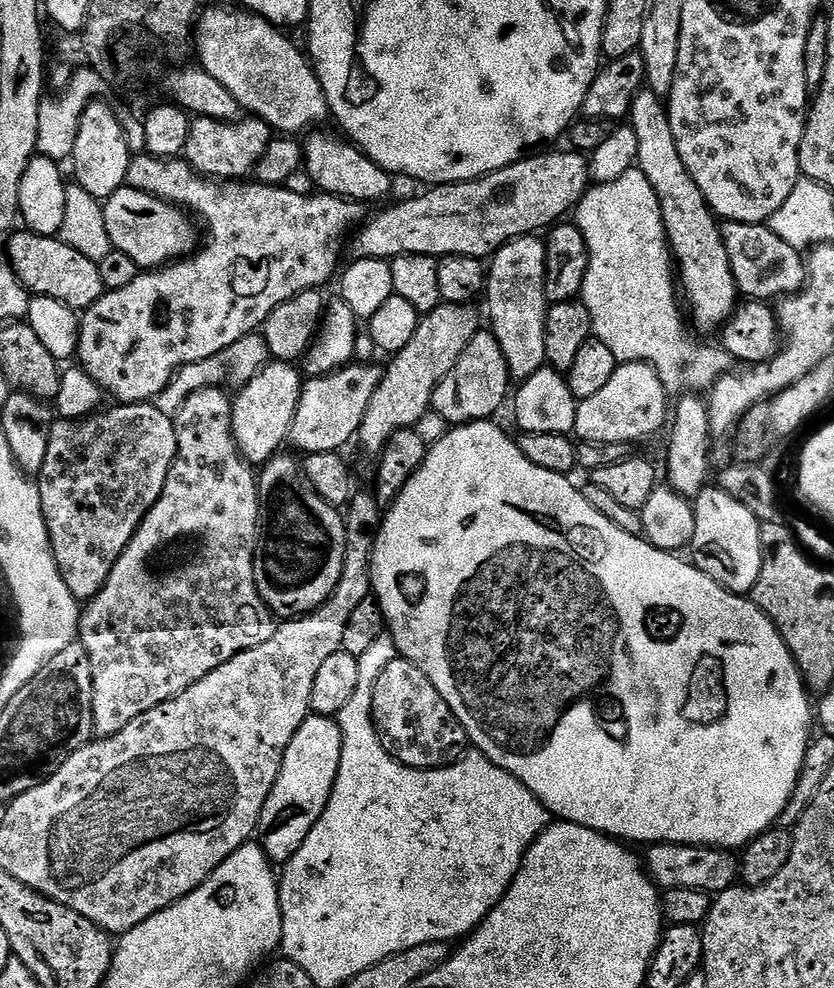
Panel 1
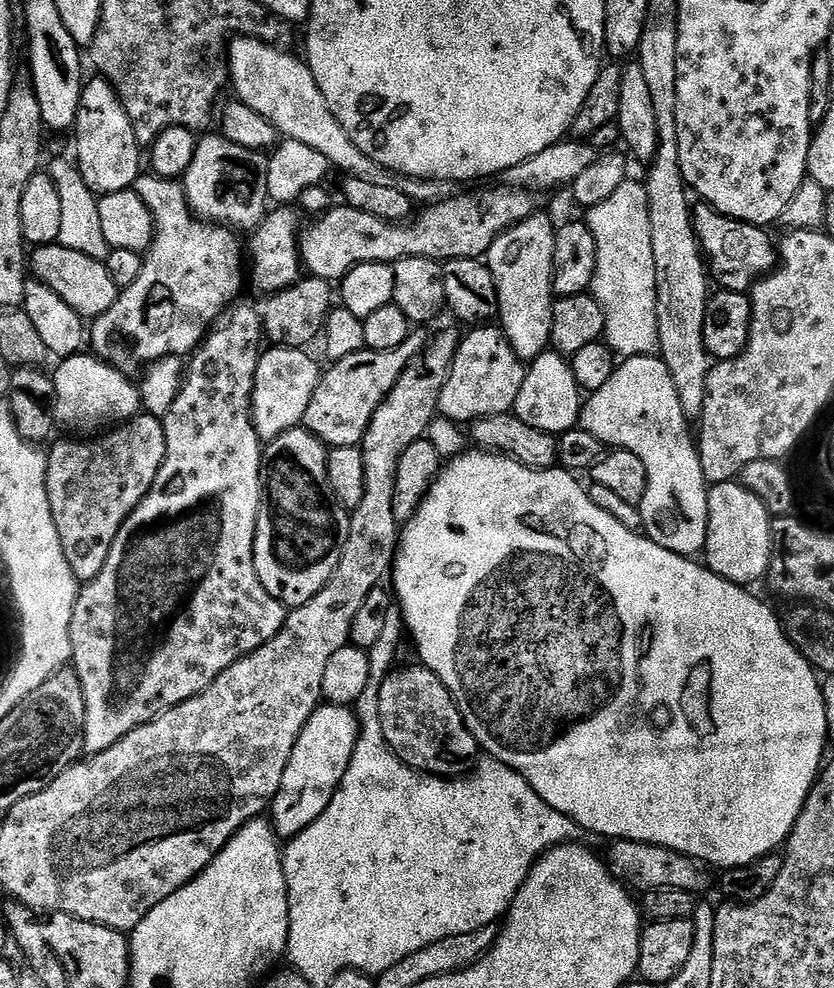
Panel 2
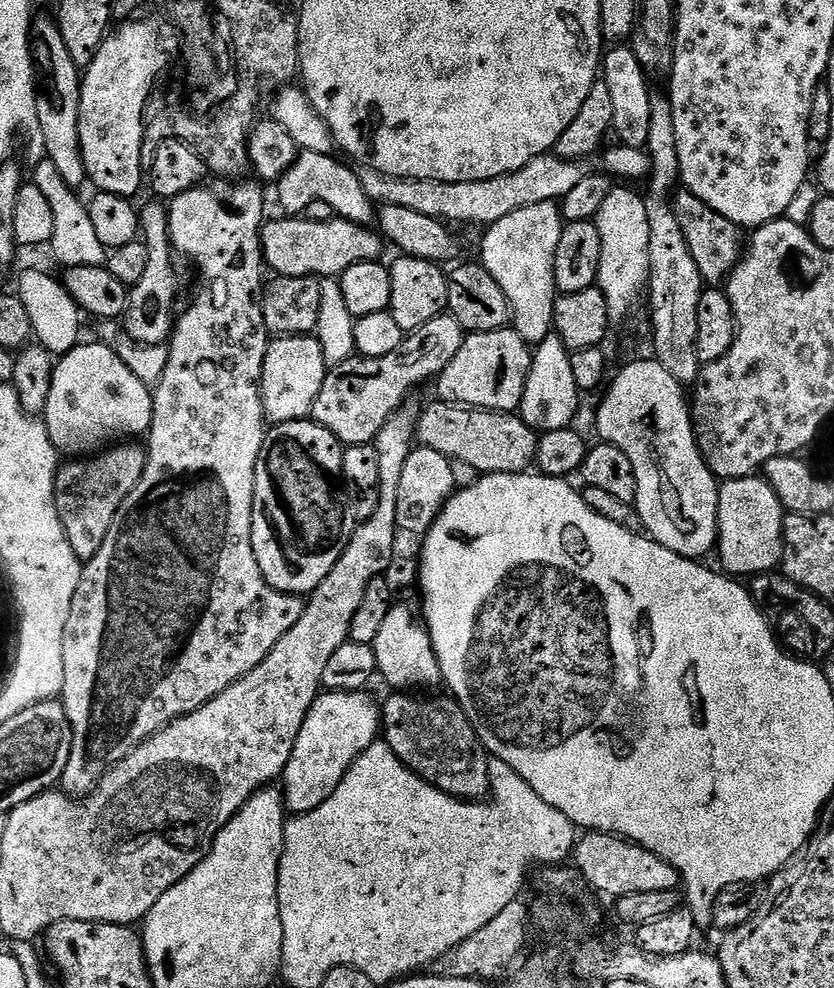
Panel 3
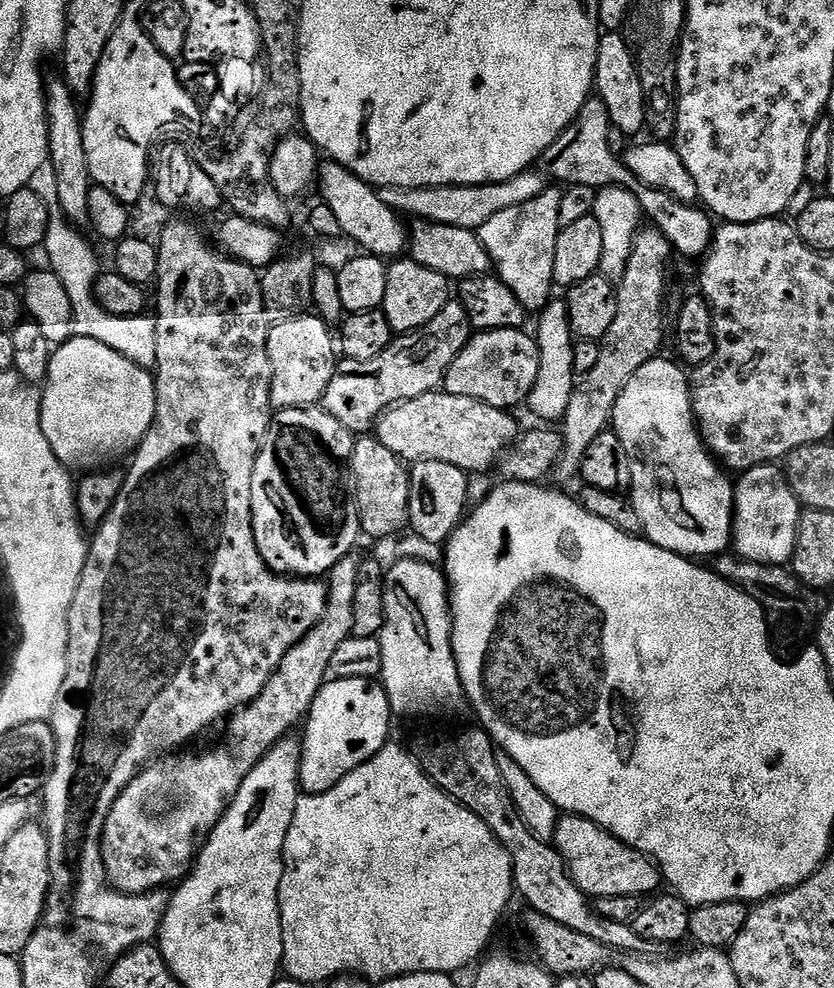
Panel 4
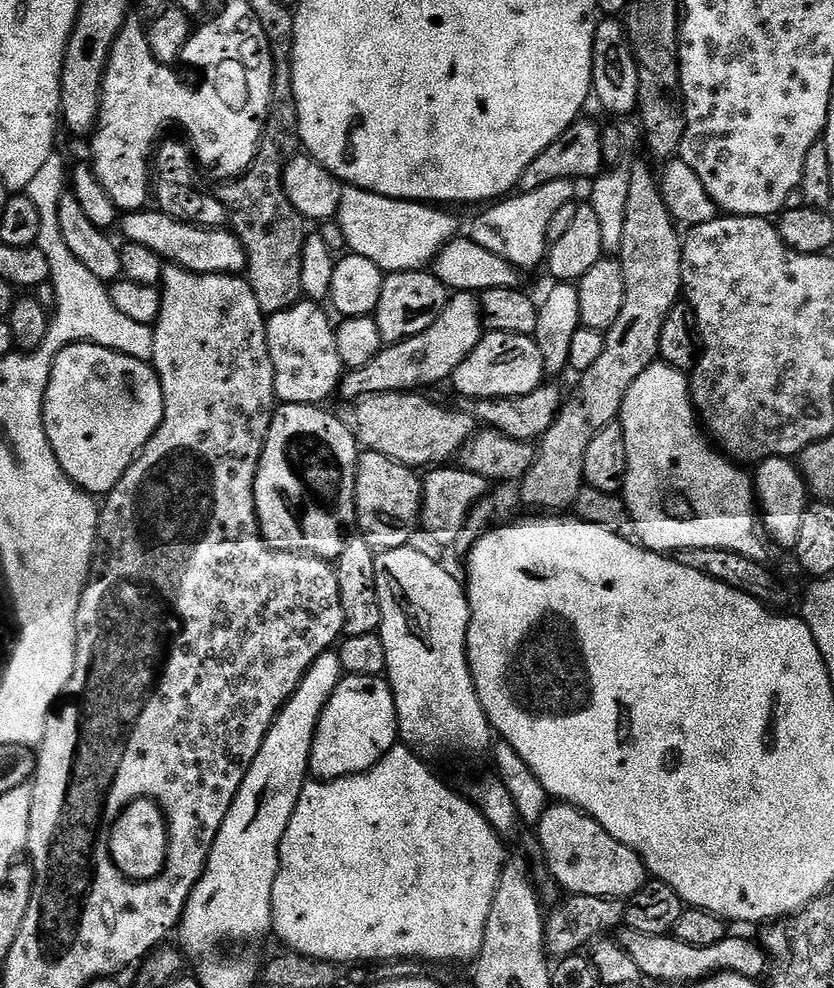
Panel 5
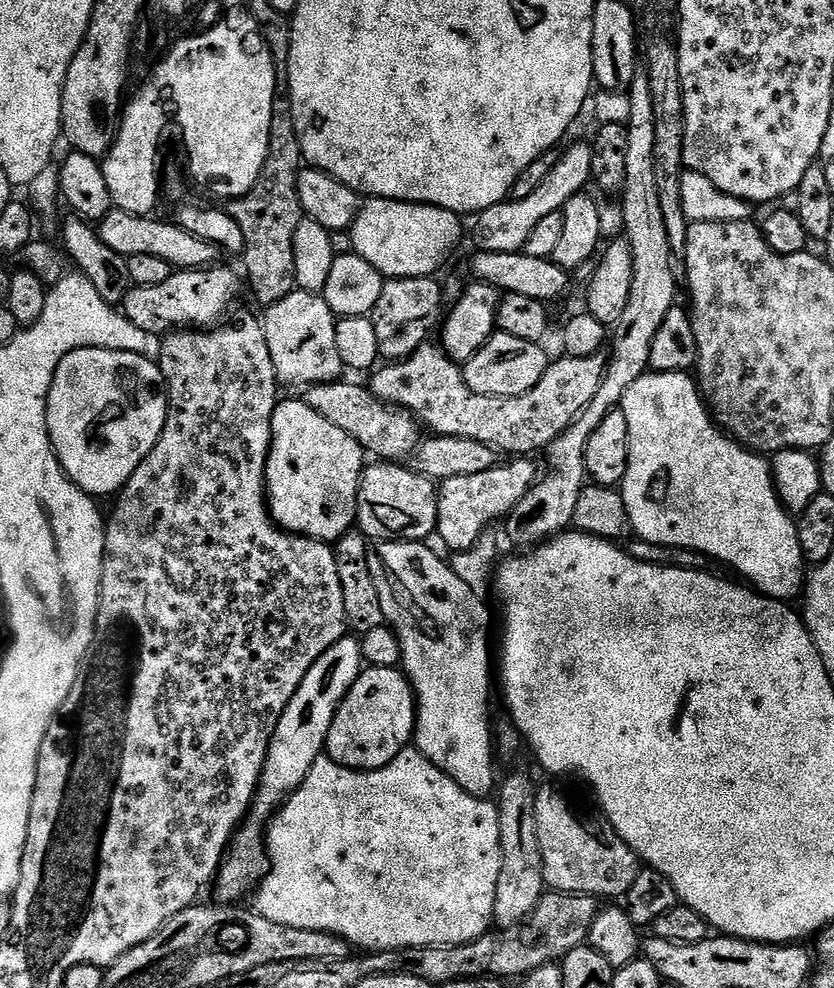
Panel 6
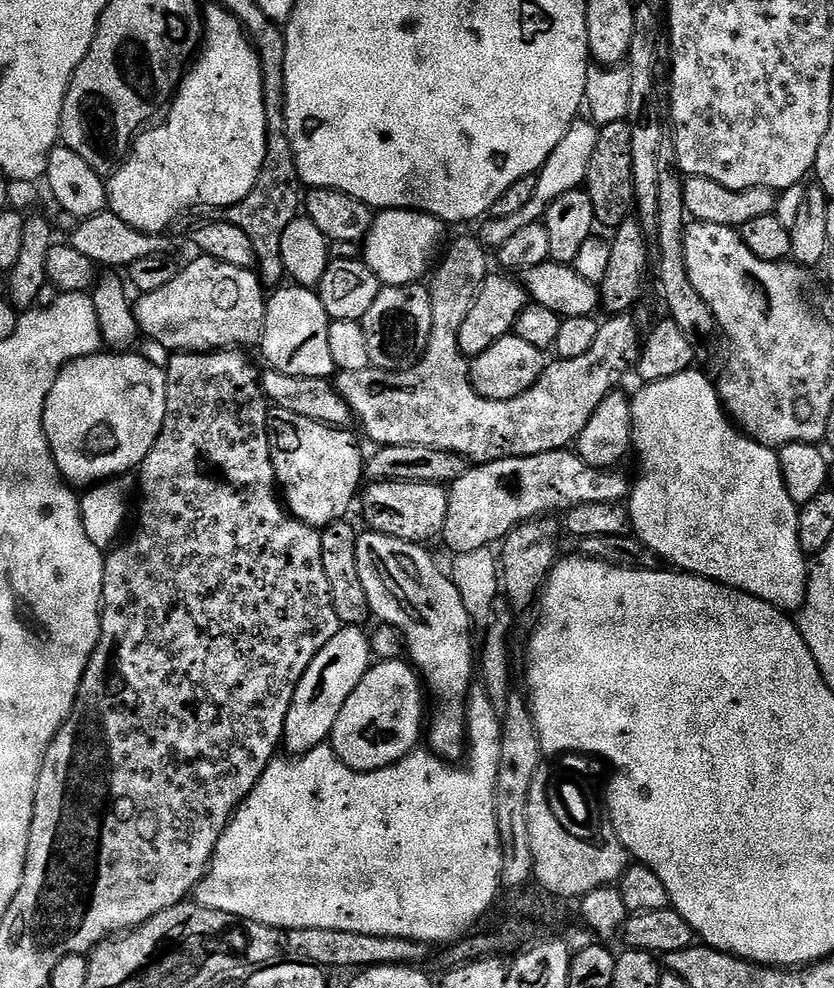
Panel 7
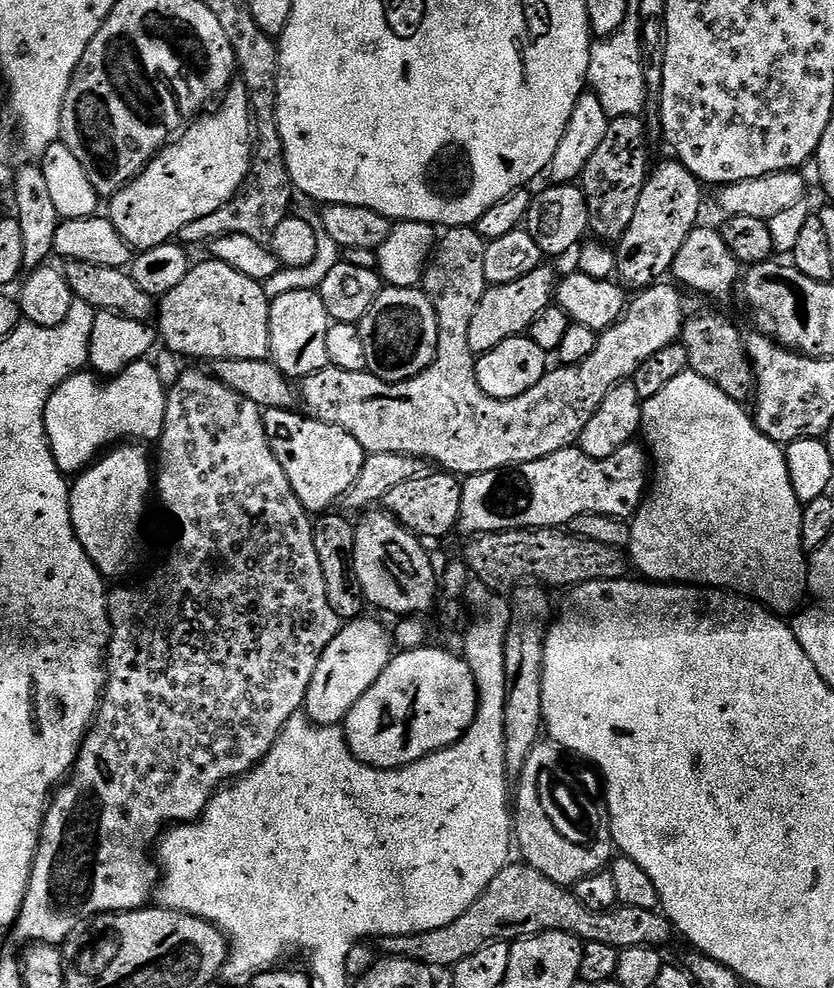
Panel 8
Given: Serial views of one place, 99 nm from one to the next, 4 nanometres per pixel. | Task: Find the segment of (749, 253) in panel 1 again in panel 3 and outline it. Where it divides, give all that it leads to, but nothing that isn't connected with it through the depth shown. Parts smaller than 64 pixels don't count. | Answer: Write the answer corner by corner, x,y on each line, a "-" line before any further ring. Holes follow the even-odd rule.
684,188
677,191
673,195
672,201
675,218
678,219
678,224
682,226
682,234
686,237
694,262
698,265
700,277
710,286
723,283
739,264
743,255
743,229
739,225
730,222
724,215
718,214
688,189

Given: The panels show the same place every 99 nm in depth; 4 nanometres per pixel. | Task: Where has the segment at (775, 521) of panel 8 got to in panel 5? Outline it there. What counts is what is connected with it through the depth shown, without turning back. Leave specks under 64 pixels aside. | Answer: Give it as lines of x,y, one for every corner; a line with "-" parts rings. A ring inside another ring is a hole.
657,362
638,374
634,386
630,386
626,394
618,419
626,434
628,463
622,495
634,518
636,540
643,547
661,554
675,554
683,548
717,548
737,552
757,562
767,561
770,544
762,538
753,477
749,473
747,476
743,467
737,466
710,443
698,423
689,377
681,369

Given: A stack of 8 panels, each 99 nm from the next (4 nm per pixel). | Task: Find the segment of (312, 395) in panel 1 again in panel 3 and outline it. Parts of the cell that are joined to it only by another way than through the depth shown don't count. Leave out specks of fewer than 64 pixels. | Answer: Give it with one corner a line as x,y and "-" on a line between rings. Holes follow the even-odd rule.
445,314
430,318
426,326
407,333
402,346
391,354
382,354
382,358
356,354
340,365
329,367
322,390
318,390
318,398
314,398
311,419
326,426
345,446
373,443
392,413
407,401
404,399
408,391
427,380
428,383
435,381
440,372
450,366
454,354
462,350
465,335
464,327
451,314

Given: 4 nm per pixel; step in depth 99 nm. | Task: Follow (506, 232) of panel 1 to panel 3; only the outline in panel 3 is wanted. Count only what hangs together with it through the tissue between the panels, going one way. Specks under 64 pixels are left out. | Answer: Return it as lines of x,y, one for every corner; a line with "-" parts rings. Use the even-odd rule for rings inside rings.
307,218
279,219
269,219
260,230
260,250
264,253
264,263
271,271
273,268
276,276
338,278
358,262
379,261
386,249
379,231
349,220
333,218
326,222
310,222

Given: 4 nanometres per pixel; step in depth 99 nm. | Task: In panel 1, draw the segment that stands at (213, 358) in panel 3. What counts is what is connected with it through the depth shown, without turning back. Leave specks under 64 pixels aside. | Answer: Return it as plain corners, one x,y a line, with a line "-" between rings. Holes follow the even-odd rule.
198,116
192,120
190,138
184,147
183,159
195,172
215,178
220,182
240,182
255,173
266,146
274,139
274,129
265,120
241,118
238,120
215,120
-
223,387
203,388
190,398
186,398
182,410
174,418
178,450
174,458
174,466
170,466
170,474
166,478
166,486
162,486
162,494
158,502
146,514
146,518
138,526
134,538
130,538
130,546
114,562
114,570
110,570
110,578
106,578
106,586
92,600
83,605
80,614
80,634
78,642
90,654
90,666
94,678
94,722
95,735
103,738
118,734
122,726
130,726
134,718
146,714
146,710
154,710
162,702
172,700
182,690
194,686
206,674
218,670
230,658
250,650
254,646
262,646
262,642
275,634
278,627
277,617
266,606
266,602
258,594
254,582
254,554
256,553
256,533
260,526
260,493
258,491
258,476
253,465
244,459
238,450
236,439
232,433
232,402
233,397

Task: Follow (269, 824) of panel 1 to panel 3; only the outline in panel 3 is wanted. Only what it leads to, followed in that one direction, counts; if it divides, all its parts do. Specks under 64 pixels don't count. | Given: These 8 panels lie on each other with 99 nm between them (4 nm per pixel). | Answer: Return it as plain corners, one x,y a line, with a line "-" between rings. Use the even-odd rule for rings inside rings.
364,690
325,691
317,696
314,706
310,706
282,777
284,802
289,813
309,812
322,806
322,802
338,790
338,782
342,782
346,770
350,770
353,762
381,735
382,712
368,694

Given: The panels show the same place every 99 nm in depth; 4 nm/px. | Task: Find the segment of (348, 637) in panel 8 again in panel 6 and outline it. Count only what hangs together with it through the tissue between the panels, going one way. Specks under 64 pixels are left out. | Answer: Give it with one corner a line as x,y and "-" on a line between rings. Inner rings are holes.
356,638
338,641
318,658
318,662
314,662
314,666
310,666
294,698
290,698
286,710
282,710
282,718
278,718
278,726
270,738
260,786
256,789
256,798
250,809
251,819
267,821
274,810
304,785
306,774
310,774
316,759
325,755
334,714
361,671
360,641

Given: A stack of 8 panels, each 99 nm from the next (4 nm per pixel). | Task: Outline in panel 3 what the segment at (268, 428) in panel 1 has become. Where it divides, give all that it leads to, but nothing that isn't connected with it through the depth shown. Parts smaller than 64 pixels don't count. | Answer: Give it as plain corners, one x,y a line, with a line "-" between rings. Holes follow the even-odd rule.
315,335
281,336
268,345
266,362
262,366
262,410
269,425
306,420
312,415
316,388
316,348
319,342

